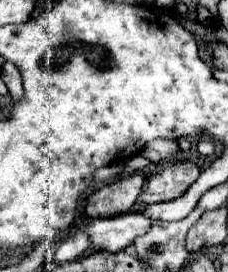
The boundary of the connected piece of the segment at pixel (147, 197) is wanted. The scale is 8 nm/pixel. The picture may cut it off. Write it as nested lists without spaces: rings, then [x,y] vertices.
[[[193,160],[165,162],[155,174],[151,174],[139,200],[143,204],[175,200],[187,192],[187,188],[199,178],[199,174],[201,172]]]

